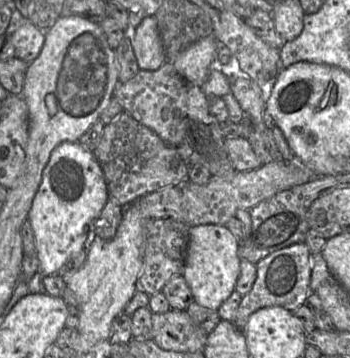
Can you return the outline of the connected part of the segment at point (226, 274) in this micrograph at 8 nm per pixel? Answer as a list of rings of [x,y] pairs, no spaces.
[[[204,224],[189,227],[186,262],[182,276],[188,283],[196,303],[218,310],[235,290],[240,274],[240,263],[239,244],[225,225]]]

